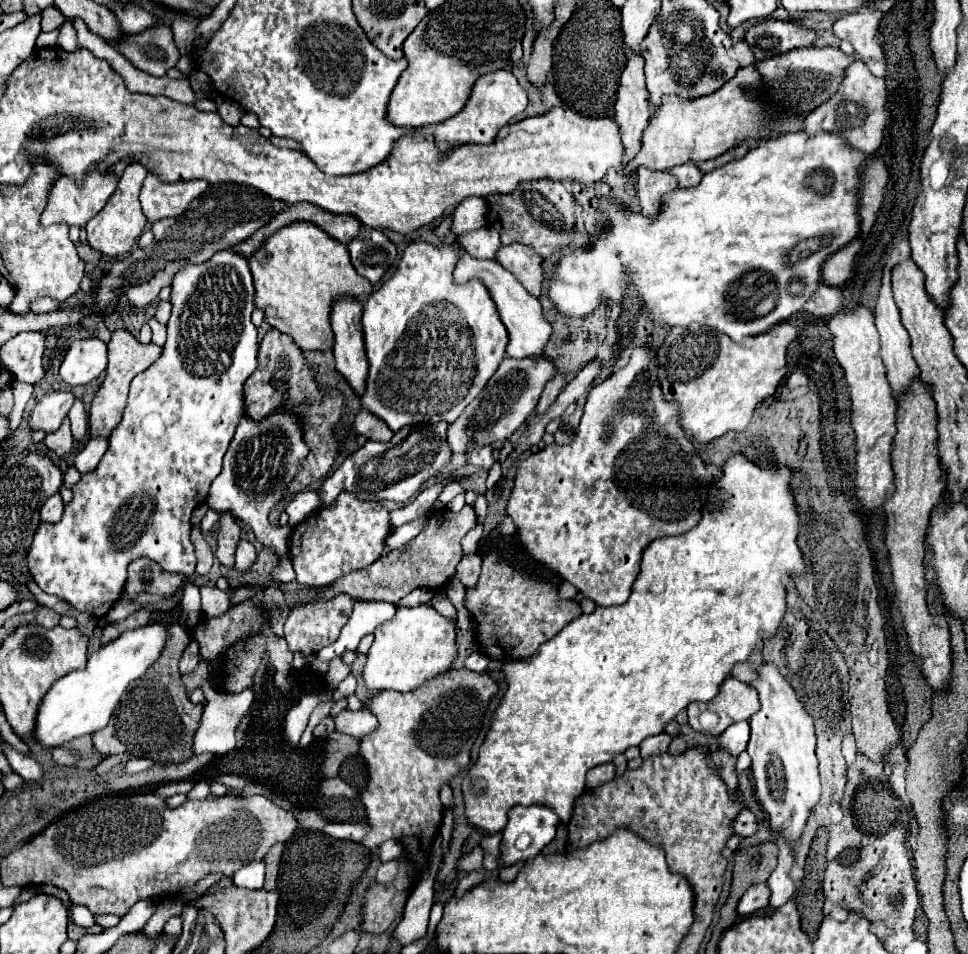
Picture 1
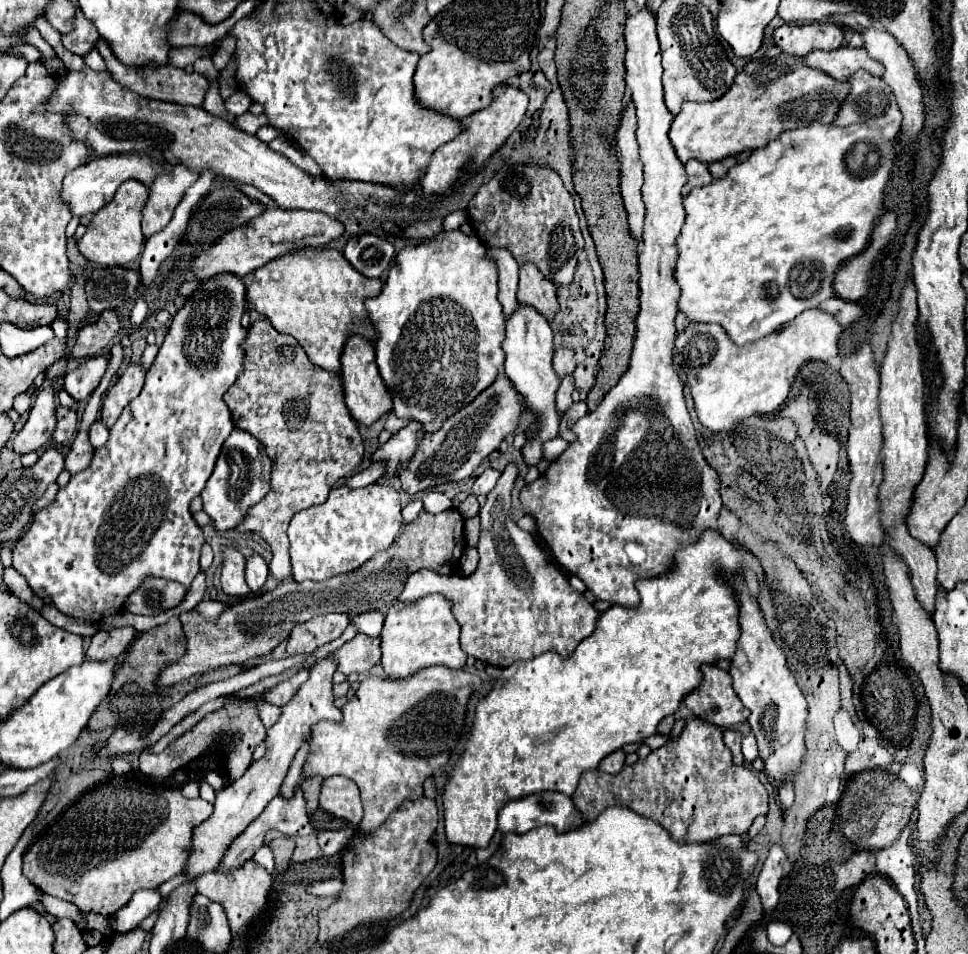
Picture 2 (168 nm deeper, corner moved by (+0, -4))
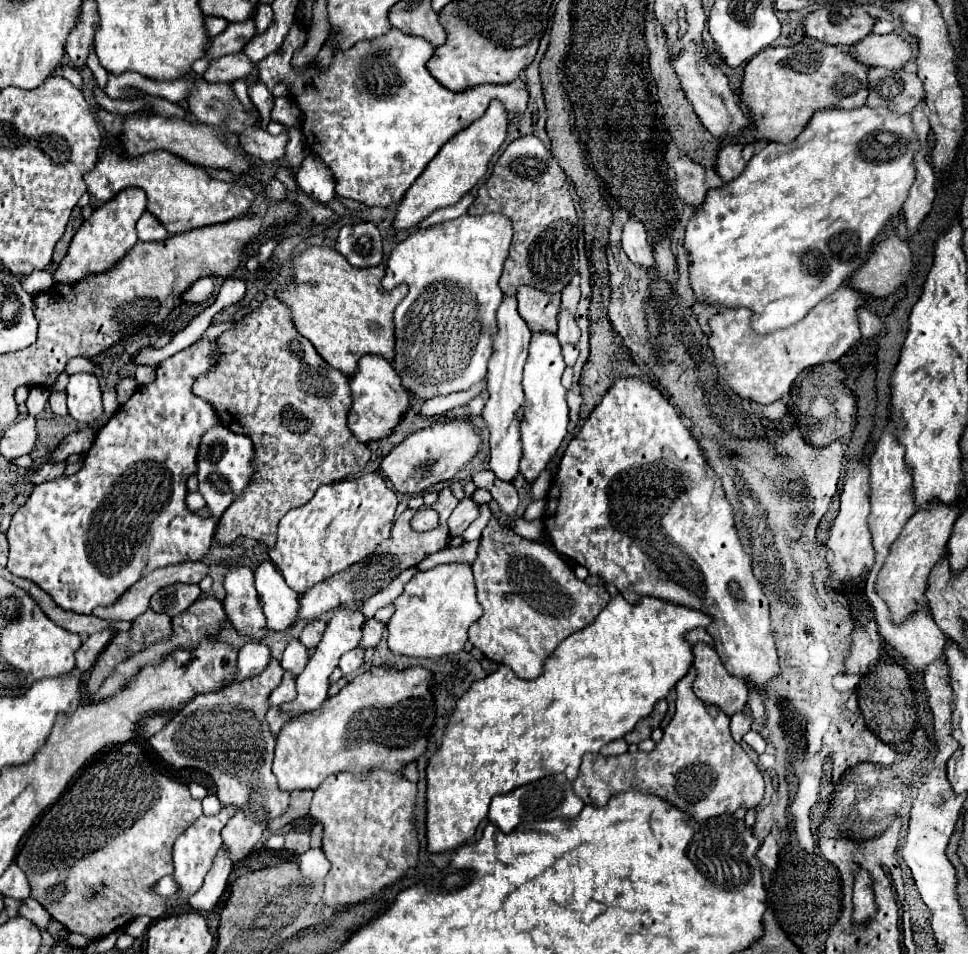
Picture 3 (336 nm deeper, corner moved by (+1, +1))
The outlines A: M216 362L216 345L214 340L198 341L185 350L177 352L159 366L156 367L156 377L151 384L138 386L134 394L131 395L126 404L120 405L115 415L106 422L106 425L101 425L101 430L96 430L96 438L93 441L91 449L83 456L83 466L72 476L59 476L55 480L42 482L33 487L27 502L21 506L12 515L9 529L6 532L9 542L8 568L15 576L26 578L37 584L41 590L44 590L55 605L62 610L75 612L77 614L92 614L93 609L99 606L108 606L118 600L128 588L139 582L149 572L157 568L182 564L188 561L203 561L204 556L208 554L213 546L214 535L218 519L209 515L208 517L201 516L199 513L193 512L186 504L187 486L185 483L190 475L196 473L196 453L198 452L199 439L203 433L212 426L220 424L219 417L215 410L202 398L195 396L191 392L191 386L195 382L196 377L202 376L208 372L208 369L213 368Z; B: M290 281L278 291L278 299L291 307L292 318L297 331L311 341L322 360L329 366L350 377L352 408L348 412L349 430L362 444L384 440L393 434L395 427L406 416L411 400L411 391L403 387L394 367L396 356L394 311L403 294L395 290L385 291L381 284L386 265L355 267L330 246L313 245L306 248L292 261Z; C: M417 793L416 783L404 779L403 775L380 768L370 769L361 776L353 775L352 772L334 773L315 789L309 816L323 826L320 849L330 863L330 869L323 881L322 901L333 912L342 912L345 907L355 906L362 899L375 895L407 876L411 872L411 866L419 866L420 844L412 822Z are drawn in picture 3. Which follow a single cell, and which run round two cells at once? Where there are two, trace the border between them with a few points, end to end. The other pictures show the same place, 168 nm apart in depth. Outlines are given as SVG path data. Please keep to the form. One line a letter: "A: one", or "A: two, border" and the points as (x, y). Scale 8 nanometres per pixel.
A: one
B: two, border (393, 363), (382, 355), (366, 353), (358, 361), (357, 370), (351, 377)
C: one

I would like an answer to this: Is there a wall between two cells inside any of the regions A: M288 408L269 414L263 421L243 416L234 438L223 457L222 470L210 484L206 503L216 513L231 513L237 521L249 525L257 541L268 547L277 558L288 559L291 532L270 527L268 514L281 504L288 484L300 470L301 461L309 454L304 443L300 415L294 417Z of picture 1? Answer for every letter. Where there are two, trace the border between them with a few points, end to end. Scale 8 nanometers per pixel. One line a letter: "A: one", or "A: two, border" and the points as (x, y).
A: one

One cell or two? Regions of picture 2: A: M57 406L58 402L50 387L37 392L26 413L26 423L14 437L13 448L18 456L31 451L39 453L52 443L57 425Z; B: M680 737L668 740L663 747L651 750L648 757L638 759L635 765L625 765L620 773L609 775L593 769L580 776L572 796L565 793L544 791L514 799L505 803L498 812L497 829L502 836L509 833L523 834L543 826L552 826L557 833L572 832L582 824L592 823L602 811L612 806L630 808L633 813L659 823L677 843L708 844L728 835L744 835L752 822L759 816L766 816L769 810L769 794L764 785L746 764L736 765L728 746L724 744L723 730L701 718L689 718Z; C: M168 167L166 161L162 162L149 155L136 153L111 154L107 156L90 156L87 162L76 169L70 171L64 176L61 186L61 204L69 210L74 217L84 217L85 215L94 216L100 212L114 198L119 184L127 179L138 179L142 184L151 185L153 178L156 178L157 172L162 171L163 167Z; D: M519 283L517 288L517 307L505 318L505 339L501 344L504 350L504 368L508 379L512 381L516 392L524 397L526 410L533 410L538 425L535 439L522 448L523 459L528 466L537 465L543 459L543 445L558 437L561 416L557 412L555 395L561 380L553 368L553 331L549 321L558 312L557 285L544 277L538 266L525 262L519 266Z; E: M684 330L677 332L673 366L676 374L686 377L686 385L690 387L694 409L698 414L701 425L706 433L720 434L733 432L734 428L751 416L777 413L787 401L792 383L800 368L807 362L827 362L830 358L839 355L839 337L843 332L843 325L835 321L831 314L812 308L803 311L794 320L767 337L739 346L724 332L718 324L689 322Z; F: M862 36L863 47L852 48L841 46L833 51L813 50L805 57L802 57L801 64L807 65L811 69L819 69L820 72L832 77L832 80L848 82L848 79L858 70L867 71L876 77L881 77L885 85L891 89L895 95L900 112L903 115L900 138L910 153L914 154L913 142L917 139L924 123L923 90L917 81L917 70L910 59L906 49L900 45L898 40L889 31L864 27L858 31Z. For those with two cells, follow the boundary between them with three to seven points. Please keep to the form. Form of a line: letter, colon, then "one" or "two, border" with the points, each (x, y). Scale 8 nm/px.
A: one
B: two, border (571, 796), (574, 808), (579, 813), (583, 823)
C: one
D: two, border (517, 302), (522, 301), (526, 304), (531, 304), (548, 321)
E: one
F: two, border (863, 47), (871, 58), (877, 60), (883, 66), (881, 76)

